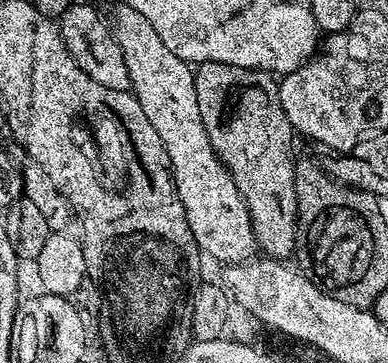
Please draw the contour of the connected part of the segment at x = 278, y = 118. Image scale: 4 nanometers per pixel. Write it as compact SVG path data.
M202 63L196 68L195 101L199 101L199 113L203 129L211 141L213 151L221 159L235 181L235 189L243 197L251 217L251 229L257 238L257 246L268 258L285 261L294 254L297 242L297 198L295 197L295 132L277 92L278 80L268 71L256 71L250 67L236 67L221 63Z

